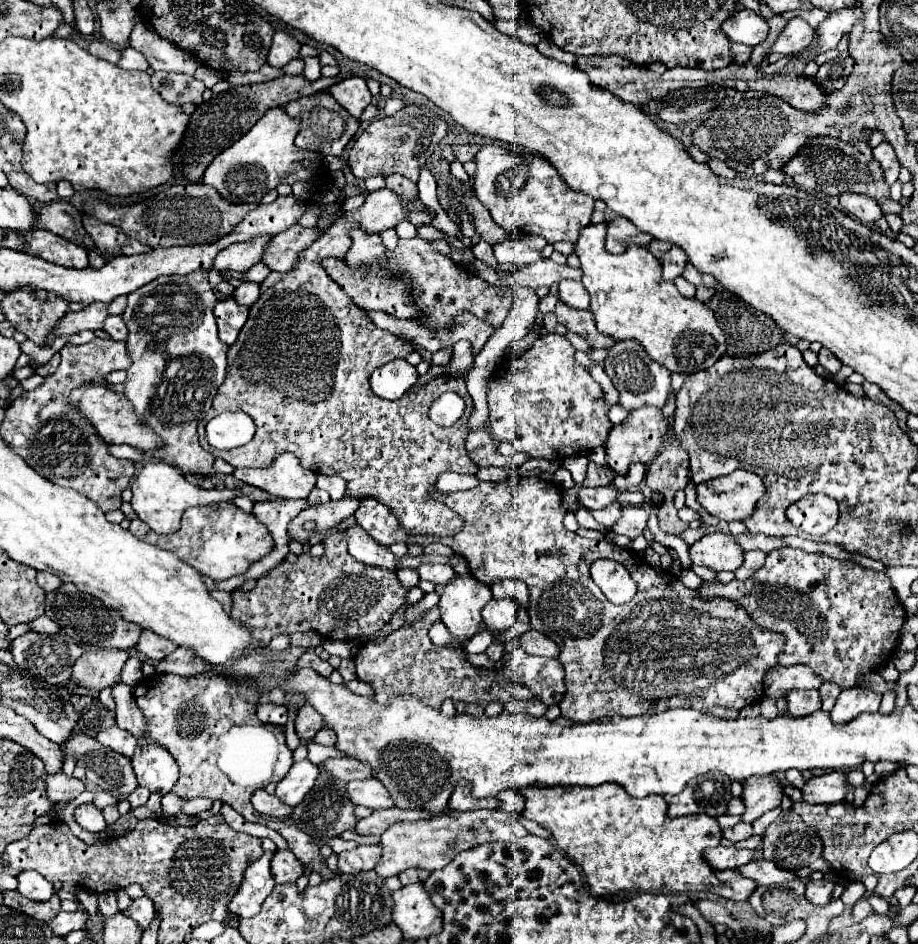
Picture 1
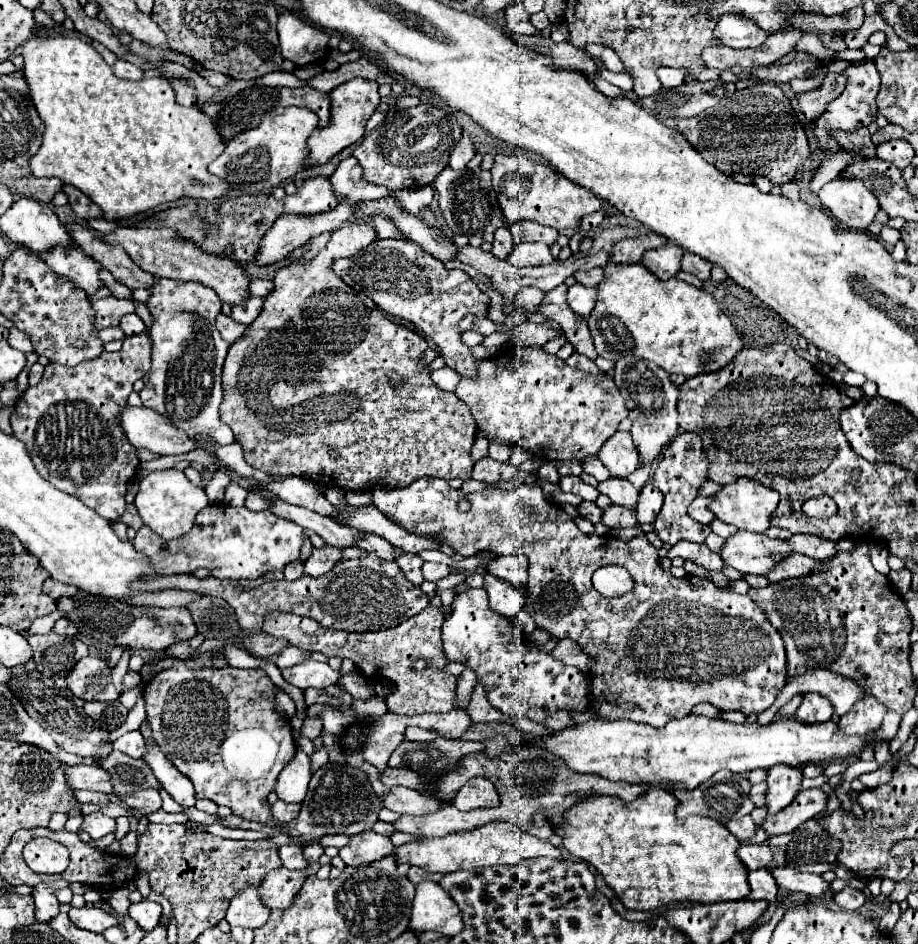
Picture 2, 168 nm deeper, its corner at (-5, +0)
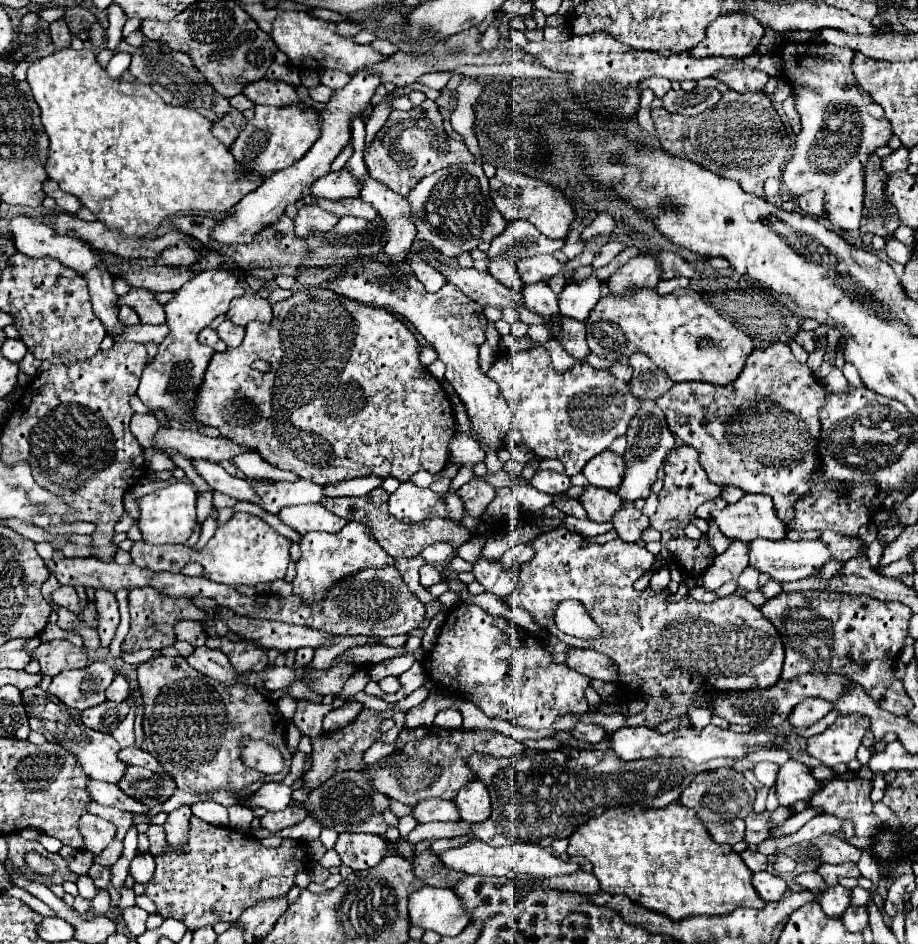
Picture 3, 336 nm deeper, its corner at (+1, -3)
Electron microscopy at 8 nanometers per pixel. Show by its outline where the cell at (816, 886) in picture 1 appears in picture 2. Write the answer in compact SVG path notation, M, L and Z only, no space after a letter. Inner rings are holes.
M844 889L834 895L834 903L844 911L858 911L866 903L866 895L858 889Z

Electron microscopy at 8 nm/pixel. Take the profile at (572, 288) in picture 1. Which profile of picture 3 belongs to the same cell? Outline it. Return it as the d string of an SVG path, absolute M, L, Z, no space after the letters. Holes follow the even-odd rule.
M590 276L582 282L570 282L564 286L558 298L560 314L576 320L586 320L598 298L600 298L600 282L596 278Z

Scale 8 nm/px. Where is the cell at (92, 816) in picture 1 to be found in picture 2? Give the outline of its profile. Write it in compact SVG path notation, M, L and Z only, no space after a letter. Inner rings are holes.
M100 811L96 813L88 813L84 815L84 821L82 821L82 831L86 831L92 839L102 839L106 837L108 833L114 833L116 831L116 821Z

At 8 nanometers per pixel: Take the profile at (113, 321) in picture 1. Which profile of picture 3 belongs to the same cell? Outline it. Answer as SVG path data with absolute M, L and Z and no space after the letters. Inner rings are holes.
M122 306L119 308L119 319L122 323L128 326L136 326L136 324L140 324L140 318L134 314L134 310L129 306Z

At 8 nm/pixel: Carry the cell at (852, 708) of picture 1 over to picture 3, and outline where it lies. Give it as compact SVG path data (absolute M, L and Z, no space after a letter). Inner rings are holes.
M862 714L838 716L828 730L808 740L808 752L828 768L840 762L848 764L856 758L866 730L870 730L870 718Z

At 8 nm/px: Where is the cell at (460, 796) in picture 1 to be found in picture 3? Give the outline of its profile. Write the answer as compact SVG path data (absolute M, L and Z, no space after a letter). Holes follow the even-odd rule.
M480 780L462 786L454 804L460 810L460 818L466 822L482 822L490 816L490 796Z

